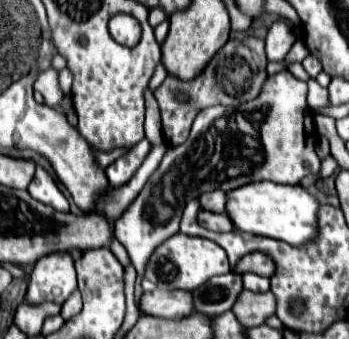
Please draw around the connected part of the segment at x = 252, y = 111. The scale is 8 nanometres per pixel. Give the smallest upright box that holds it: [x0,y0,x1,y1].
[114,73,320,279]

